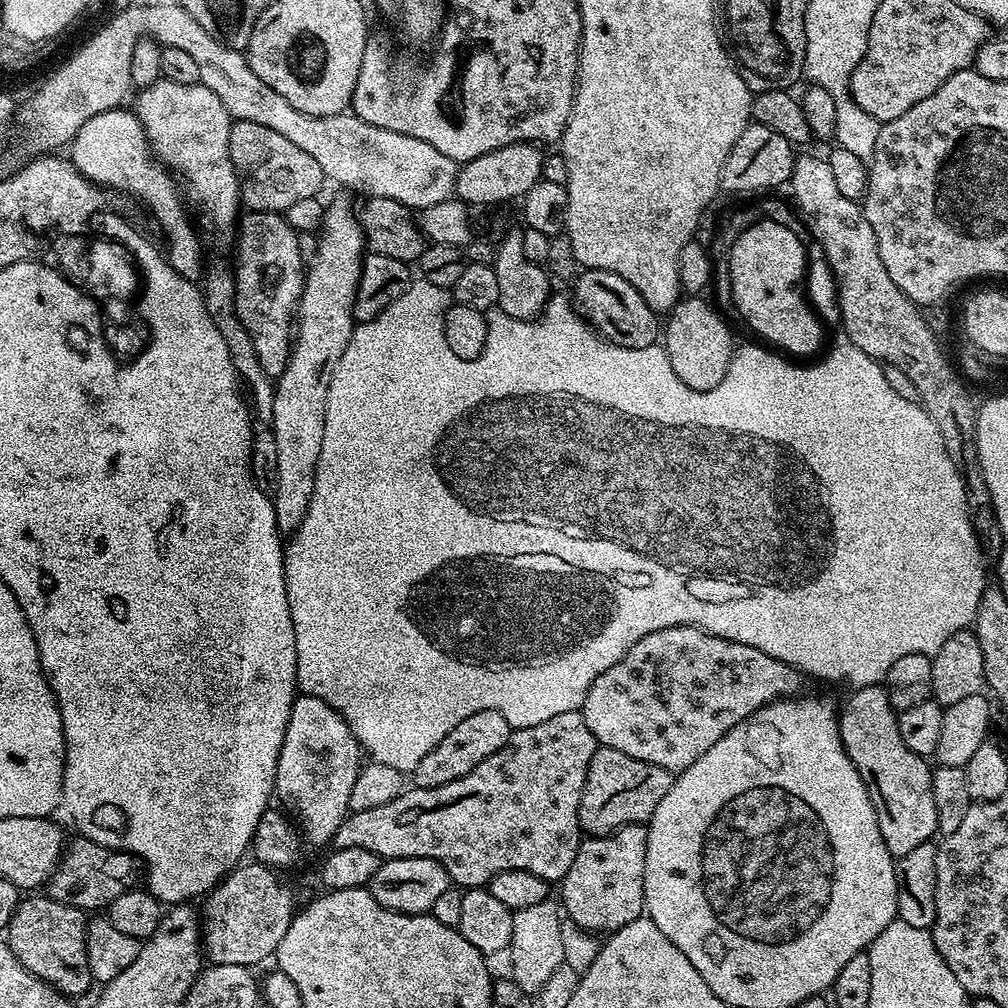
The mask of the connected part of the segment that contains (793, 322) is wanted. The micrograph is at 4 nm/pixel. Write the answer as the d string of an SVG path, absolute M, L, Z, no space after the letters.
M761 218L756 225L750 226L730 250L729 278L734 311L762 339L769 340L764 342L773 349L796 358L804 358L800 356L819 350L822 329L820 317L800 289L805 271L805 241L773 218Z

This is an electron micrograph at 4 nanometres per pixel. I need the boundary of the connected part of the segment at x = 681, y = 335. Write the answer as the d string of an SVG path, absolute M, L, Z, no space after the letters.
M684 298L667 313L666 323L662 328L662 347L670 358L670 366L674 366L674 374L686 382L690 390L705 392L714 390L722 378L726 378L726 370L732 361L734 343L732 332L723 320L721 313L704 298Z

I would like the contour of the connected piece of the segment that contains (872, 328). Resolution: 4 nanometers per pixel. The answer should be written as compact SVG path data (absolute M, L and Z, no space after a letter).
M800 156L795 157L794 163L792 165L792 178L790 181L790 189L792 188L792 200L791 203L794 205L795 211L799 213L800 219L804 221L805 226L808 228L811 239L815 243L820 245L822 251L824 251L824 257L828 260L829 266L832 268L833 278L836 280L837 288L837 298L840 304L841 310L841 320L840 324L846 335L847 343L858 346L858 350L862 350L870 358L880 361L881 365L887 366L893 364L898 366L898 370L903 370L904 373L910 377L910 382L914 382L914 386L918 386L920 391L920 404L922 405L928 416L936 423L938 430L942 434L942 438L947 443L949 449L954 453L955 459L959 461L962 468L962 475L966 481L966 487L968 490L969 497L982 500L982 502L988 500L988 487L984 484L984 476L980 472L980 465L977 463L976 458L976 414L978 411L977 401L972 401L972 396L968 393L968 388L963 384L965 381L962 379L961 373L957 371L950 361L944 357L944 352L940 349L941 341L937 336L930 330L930 326L926 321L924 321L923 311L913 302L913 300L906 294L902 294L902 290L898 286L894 286L894 278L890 278L890 274L886 271L886 266L882 266L882 258L878 254L878 238L874 238L874 226L870 226L870 222L866 222L866 214L864 213L863 207L857 201L847 200L842 198L842 194L838 190L838 185L834 183L834 178L832 177L830 166L828 165L827 159L821 158L820 160L816 156Z

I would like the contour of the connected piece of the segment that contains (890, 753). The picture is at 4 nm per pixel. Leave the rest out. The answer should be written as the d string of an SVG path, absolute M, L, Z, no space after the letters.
M871 684L855 689L851 695L844 708L842 704L838 712L840 737L848 757L852 759L864 785L868 787L874 814L878 814L878 830L882 830L882 838L890 854L899 858L910 854L914 846L929 843L937 835L938 810L934 810L933 769L928 768L929 761L925 757L914 754L914 750L910 750L906 742L902 742L902 734L898 734L898 713L890 702L887 687Z

